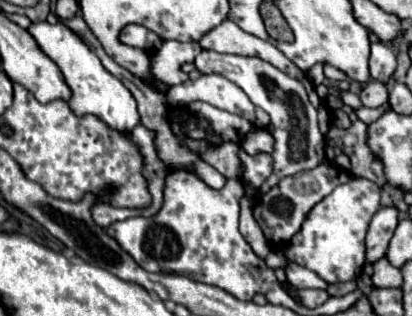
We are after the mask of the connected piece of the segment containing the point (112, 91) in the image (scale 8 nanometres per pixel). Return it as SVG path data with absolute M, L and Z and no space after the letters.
M40 21L40 23L32 23L28 27L28 31L38 41L40 49L60 67L64 81L72 91L68 105L78 117L92 113L118 131L132 131L140 123L136 99L130 93L130 89L120 79L110 75L102 67L100 59L86 47L86 43L82 43L82 39L78 35L74 35L64 23L50 25L48 21Z

